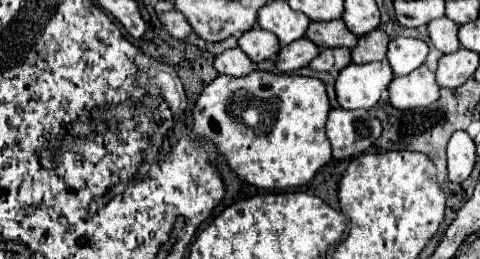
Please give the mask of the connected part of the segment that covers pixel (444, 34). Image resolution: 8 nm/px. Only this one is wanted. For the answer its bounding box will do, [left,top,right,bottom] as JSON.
[429,17,461,53]

